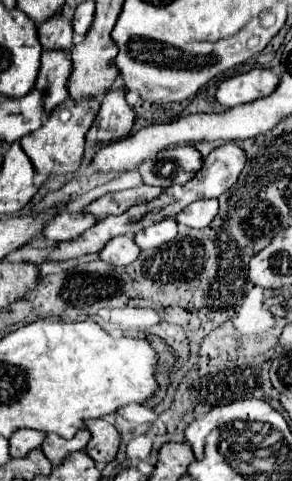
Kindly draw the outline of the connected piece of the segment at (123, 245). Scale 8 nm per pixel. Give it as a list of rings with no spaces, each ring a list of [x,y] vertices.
[[[129,235],[111,239],[105,245],[105,249],[99,251],[99,259],[103,259],[109,265],[129,265],[137,259],[137,255],[139,255],[139,247]]]

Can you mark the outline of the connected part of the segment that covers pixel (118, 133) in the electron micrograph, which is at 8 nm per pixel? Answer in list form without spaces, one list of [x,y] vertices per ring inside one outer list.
[[[125,89],[107,91],[101,99],[101,109],[89,131],[89,139],[97,143],[109,143],[123,139],[131,133],[135,123],[135,111],[125,99]]]

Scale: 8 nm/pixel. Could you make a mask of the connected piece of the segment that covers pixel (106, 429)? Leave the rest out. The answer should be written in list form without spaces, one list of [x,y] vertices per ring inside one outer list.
[[[105,419],[99,421],[87,421],[87,431],[91,433],[91,441],[87,443],[87,455],[95,463],[109,463],[119,449],[119,431],[107,423]]]

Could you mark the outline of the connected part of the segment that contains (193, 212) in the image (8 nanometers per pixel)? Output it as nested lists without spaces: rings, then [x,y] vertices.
[[[203,199],[203,201],[193,201],[175,217],[177,223],[187,225],[187,227],[207,227],[211,219],[217,215],[217,199]]]

